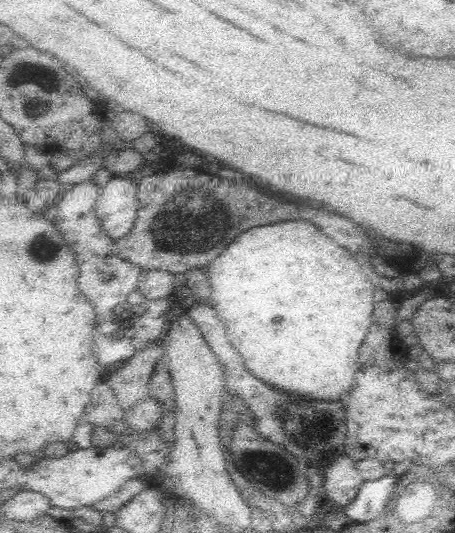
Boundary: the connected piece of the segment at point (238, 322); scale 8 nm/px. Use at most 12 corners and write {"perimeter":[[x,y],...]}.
{"perimeter":[[307,220],[251,228],[208,304],[263,382],[353,384],[377,281]]}

